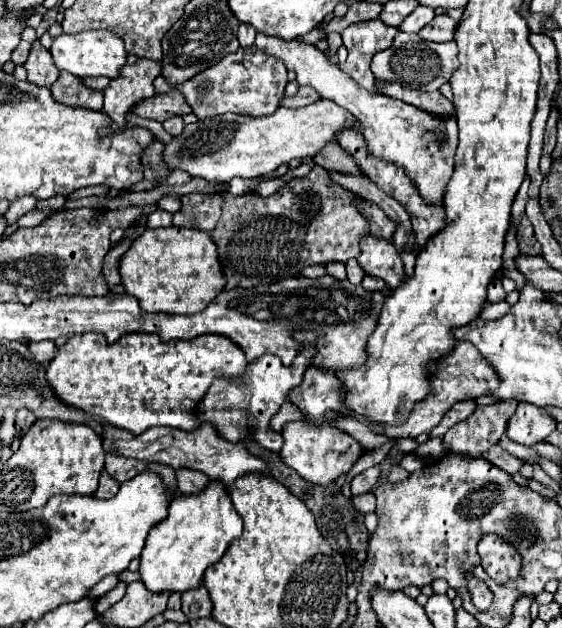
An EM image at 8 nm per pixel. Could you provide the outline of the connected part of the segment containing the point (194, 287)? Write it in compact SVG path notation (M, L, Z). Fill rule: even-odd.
M146 227L120 259L122 287L134 295L148 313L198 313L224 287L226 279L218 263L218 251L208 233L184 227Z

